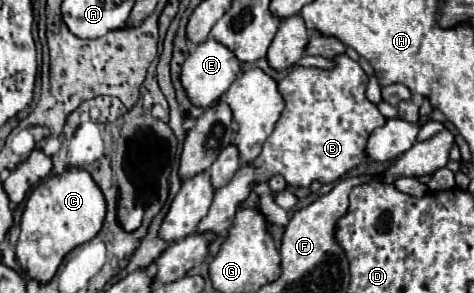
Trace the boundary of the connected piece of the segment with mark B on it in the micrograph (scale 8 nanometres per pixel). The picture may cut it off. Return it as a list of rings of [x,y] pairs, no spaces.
[[[341,54],[335,56],[335,64],[333,70],[293,68],[277,82],[285,110],[273,134],[265,140],[263,152],[253,162],[255,166],[239,168],[233,180],[215,192],[207,216],[197,226],[197,234],[211,232],[215,236],[227,236],[239,204],[249,196],[255,182],[267,182],[273,174],[281,174],[291,186],[309,186],[313,180],[335,182],[367,158],[367,140],[375,128],[385,124],[385,118],[365,98],[367,74],[359,62]]]

